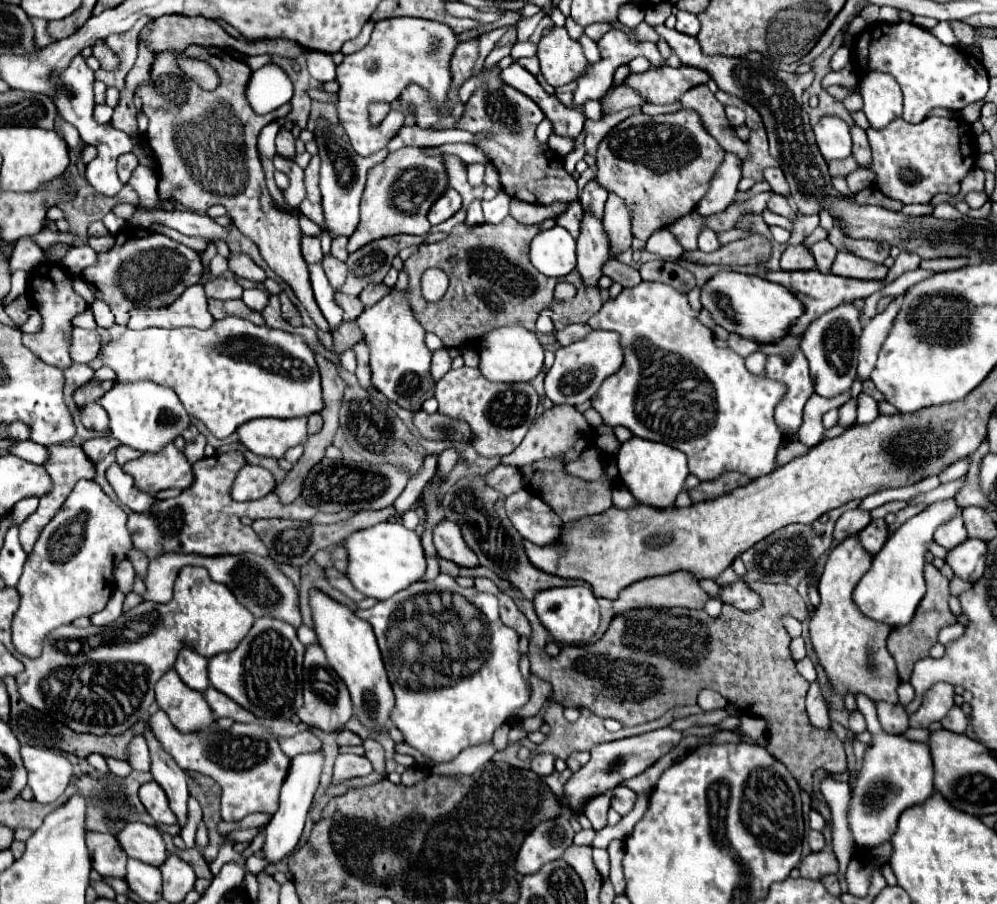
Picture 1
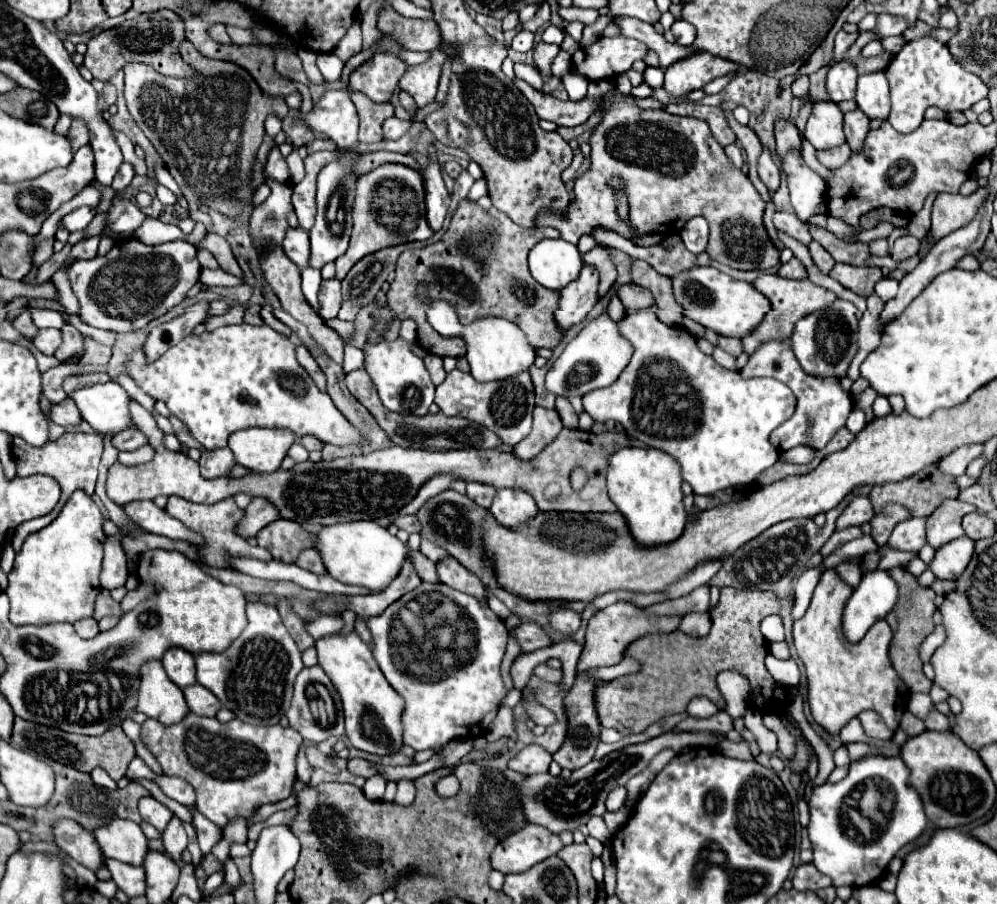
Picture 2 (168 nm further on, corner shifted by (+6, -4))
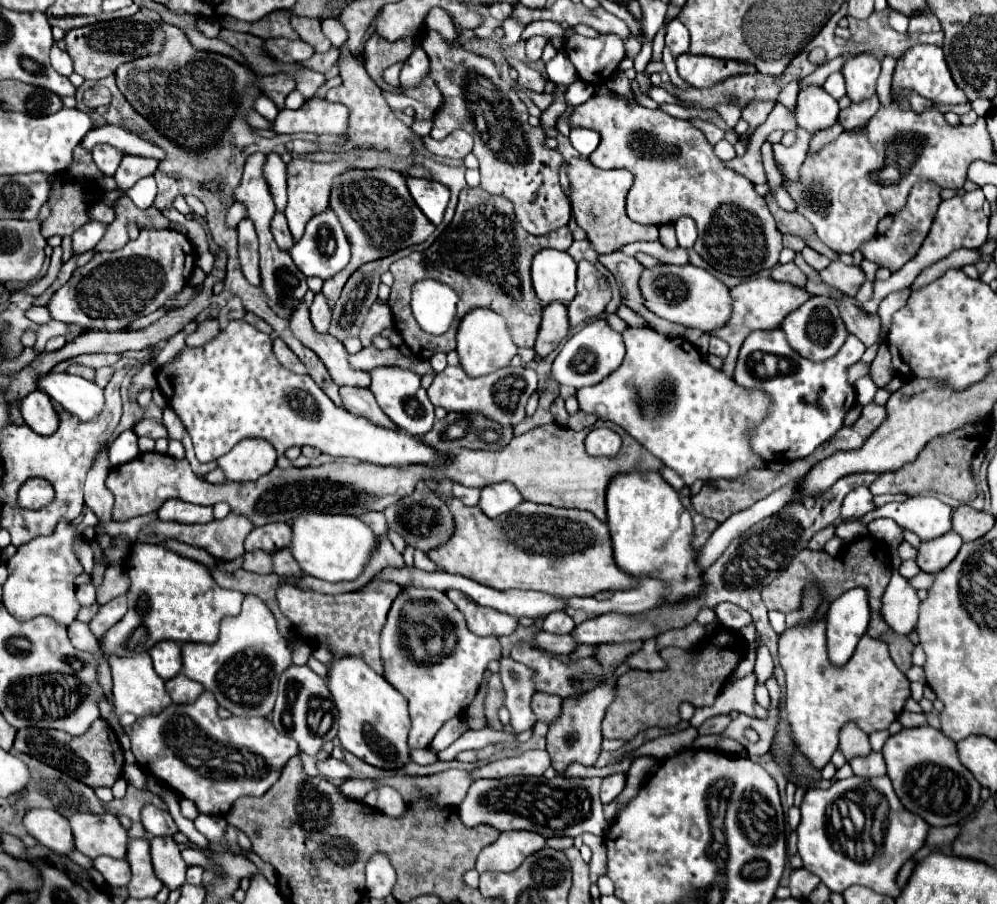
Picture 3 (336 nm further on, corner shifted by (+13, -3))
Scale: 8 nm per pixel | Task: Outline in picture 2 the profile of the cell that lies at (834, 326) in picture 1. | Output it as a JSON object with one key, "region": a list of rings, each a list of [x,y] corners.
{"region":[[[836,300],[832,306],[802,318],[790,336],[794,354],[802,370],[816,378],[844,378],[850,362],[858,352],[858,318],[856,306],[848,300]]]}

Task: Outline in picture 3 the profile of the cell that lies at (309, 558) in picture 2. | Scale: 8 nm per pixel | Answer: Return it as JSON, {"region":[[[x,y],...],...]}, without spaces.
{"region":[[[279,549],[273,553],[273,573],[285,577],[285,575],[297,575],[301,577],[301,569],[297,569],[297,563],[293,561],[293,555],[289,553],[289,549]]]}

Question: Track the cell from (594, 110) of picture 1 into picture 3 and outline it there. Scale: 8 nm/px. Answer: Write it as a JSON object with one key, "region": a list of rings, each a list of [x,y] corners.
{"region":[[[559,51],[549,63],[545,63],[545,67],[549,79],[557,85],[571,85],[573,81],[577,81],[577,71],[563,51]]]}

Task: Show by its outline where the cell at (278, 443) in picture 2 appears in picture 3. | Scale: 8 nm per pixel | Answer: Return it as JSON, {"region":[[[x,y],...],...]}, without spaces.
{"region":[[[245,439],[237,443],[225,457],[217,463],[225,473],[227,481],[257,481],[275,467],[277,453],[267,441]]]}

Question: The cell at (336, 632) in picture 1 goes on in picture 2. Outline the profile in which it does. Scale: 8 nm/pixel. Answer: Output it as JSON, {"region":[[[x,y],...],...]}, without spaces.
{"region":[[[352,630],[348,634],[330,634],[316,640],[316,650],[318,664],[332,680],[334,688],[342,698],[346,716],[346,736],[350,738],[352,746],[378,756],[398,752],[402,746],[400,714],[404,710],[404,700],[386,682],[368,644],[358,636],[356,630]]]}

